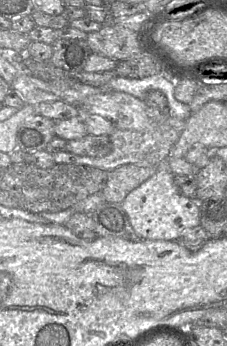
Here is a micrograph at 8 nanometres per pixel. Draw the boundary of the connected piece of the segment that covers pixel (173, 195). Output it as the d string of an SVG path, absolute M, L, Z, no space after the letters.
M167 161L158 166L150 178L130 191L121 206L141 240L180 240L186 229L200 225L199 202L178 191Z

